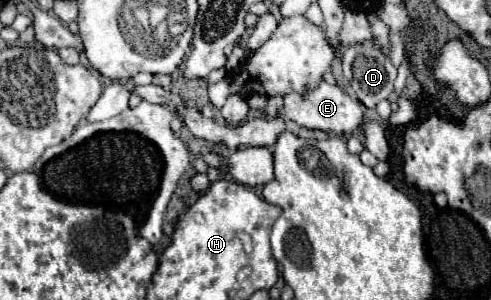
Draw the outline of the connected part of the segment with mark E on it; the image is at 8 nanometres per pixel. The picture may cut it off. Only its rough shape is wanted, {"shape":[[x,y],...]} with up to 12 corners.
{"shape":[[323,82],[303,100],[285,94],[279,116],[347,136],[365,106]]}

